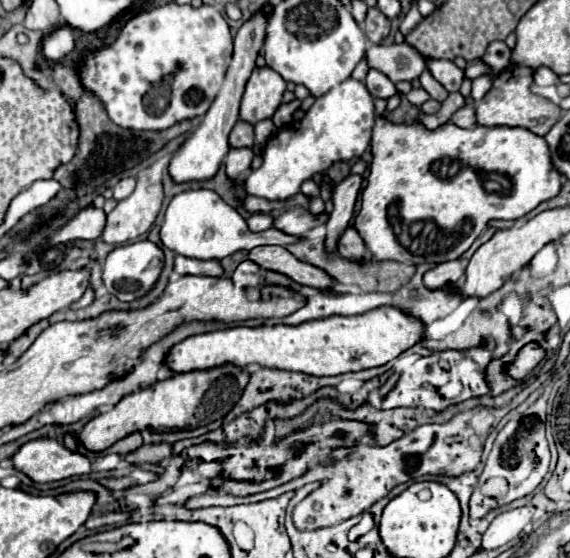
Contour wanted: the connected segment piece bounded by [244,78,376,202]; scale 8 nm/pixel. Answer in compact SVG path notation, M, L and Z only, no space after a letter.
M354 78L334 86L324 96L316 98L312 108L302 120L280 128L262 148L262 166L254 170L244 182L244 190L250 196L274 200L288 200L300 192L304 180L322 172L332 162L352 160L364 154L370 144L374 126L374 98L364 82Z

